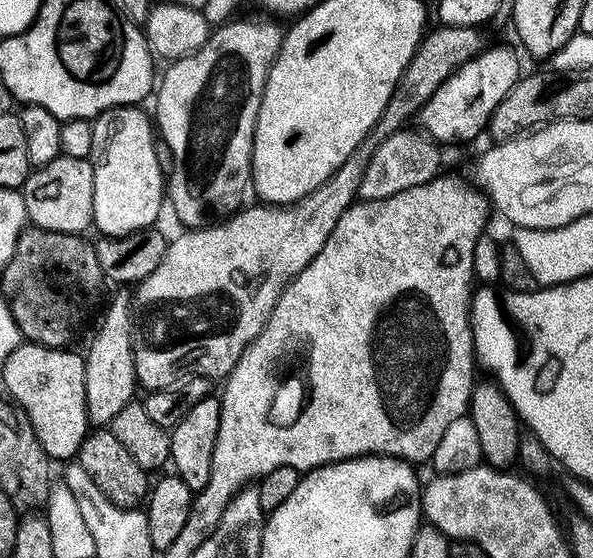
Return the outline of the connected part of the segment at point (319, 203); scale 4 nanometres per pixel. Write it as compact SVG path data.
M437 26L434 32L433 29L426 31L407 70L399 78L391 94L391 102L387 102L379 122L375 122L363 142L355 146L336 174L311 195L284 206L245 208L222 224L210 223L192 230L181 230L177 237L169 240L167 259L159 262L155 271L136 285L134 292L137 293L131 296L131 316L135 321L133 361L137 383L142 389L169 388L190 376L228 376L235 362L239 362L245 347L260 334L271 318L285 287L312 262L319 250L323 250L327 238L331 238L331 230L335 230L335 222L339 222L339 218L343 218L346 210L358 199L357 190L363 180L363 170L367 170L367 162L371 162L371 154L375 154L375 150L387 138L391 138L391 134L402 131L408 125L405 123L420 113L431 94L435 94L435 90L439 90L439 86L443 86L443 82L447 82L447 78L451 78L459 66L485 51L487 41L481 37L481 33L480 27L471 26Z

